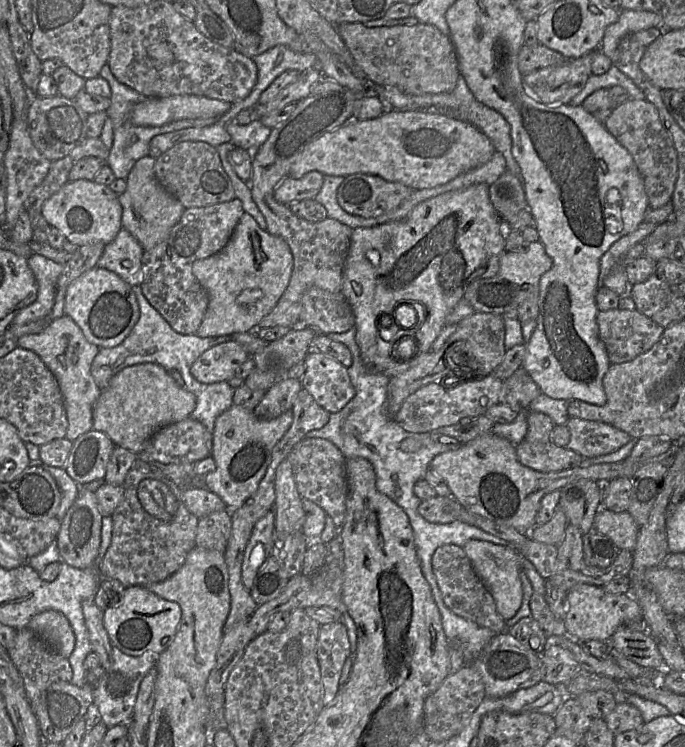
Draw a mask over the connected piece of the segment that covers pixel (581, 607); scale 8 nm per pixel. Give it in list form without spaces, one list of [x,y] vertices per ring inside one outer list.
[[[577,584],[567,592],[567,611],[564,618],[567,634],[583,643],[597,639],[610,641],[614,631],[625,621],[642,617],[639,603],[629,594],[611,594],[603,587]]]

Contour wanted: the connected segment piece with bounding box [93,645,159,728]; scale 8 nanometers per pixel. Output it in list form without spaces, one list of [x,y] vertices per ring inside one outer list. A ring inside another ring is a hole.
[[[112,645],[113,666],[100,678],[94,686],[94,703],[97,705],[102,720],[109,728],[120,724],[128,724],[133,719],[134,707],[141,681],[157,665],[159,655],[146,652],[140,656],[131,656]]]

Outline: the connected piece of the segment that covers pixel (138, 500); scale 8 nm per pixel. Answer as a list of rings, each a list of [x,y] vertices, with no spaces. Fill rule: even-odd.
[[[137,459],[135,461],[133,467],[127,473],[125,482],[123,484],[123,488],[124,488],[124,495],[122,501],[111,515],[113,521],[111,542],[103,559],[99,563],[99,571],[101,577],[119,580],[125,587],[129,587],[132,585],[145,586],[148,584],[161,582],[167,579],[168,577],[170,577],[172,574],[174,574],[184,564],[189,552],[194,547],[196,547],[196,530],[197,530],[199,518],[194,514],[192,514],[186,508],[182,498],[182,489],[178,487],[172,480],[170,480],[165,475],[163,475],[161,471],[159,471],[152,465],[143,462],[140,459]]]

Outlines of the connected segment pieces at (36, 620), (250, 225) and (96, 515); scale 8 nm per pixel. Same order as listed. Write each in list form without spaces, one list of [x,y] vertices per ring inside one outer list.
[[[47,610],[33,616],[28,627],[63,657],[69,658],[75,648],[75,634],[67,617]]]
[[[244,212],[229,242],[222,250],[193,262],[193,275],[209,296],[208,308],[196,334],[200,337],[213,337],[256,330],[259,322],[275,307],[285,291],[292,268],[293,257],[288,244],[282,238],[262,230],[255,219]]]
[[[80,486],[75,501],[60,521],[57,546],[62,562],[79,569],[95,566],[101,542],[102,518],[95,493]]]

